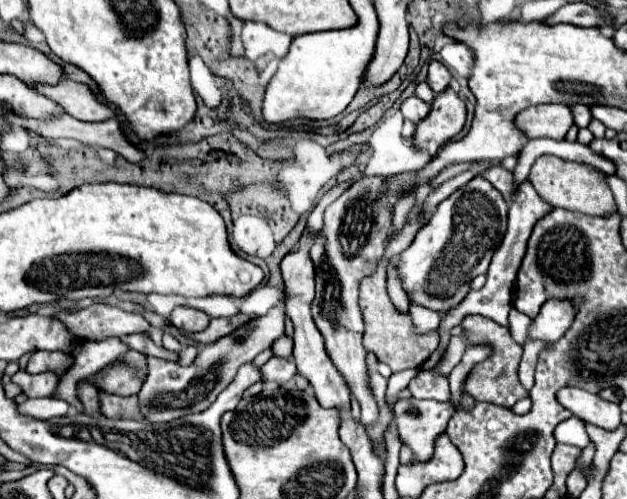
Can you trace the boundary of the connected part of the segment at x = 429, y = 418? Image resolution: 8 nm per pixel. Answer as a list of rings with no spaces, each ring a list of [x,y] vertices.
[[[462,388],[462,398],[460,398],[458,404],[454,404],[454,400],[436,402],[436,400],[416,400],[414,396],[412,398],[400,398],[394,404],[400,440],[412,448],[412,452],[418,460],[428,460],[432,456],[432,440],[446,430],[448,420],[454,416],[454,412],[460,410],[460,408],[468,408],[468,412],[470,412],[474,404],[476,404],[476,400],[464,388]]]

